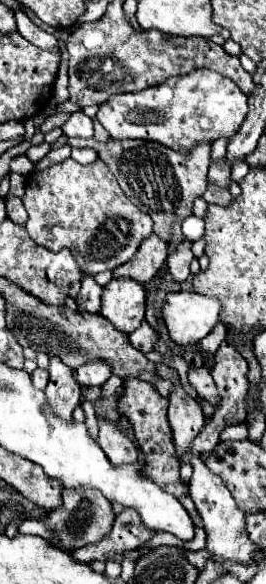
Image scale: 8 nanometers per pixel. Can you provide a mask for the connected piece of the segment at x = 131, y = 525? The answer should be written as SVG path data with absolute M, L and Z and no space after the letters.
M123 509L115 517L111 535L107 535L107 539L101 539L99 543L95 543L95 547L83 547L83 549L75 551L73 557L77 561L85 561L85 563L91 563L97 559L107 561L107 555L137 549L143 543L147 543L153 535L155 535L155 531L147 531L143 527L143 521L139 519L139 515L135 515L135 511Z

